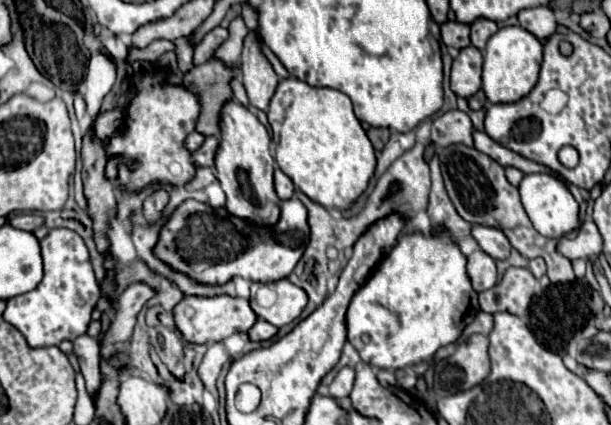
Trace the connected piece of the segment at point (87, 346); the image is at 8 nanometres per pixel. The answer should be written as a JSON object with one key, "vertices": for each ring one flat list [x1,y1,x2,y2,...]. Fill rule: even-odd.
{"vertices":[[80,335,74,341,74,353,78,357,82,375,86,379,86,389,90,395,96,395,100,389,100,343,90,335]]}

